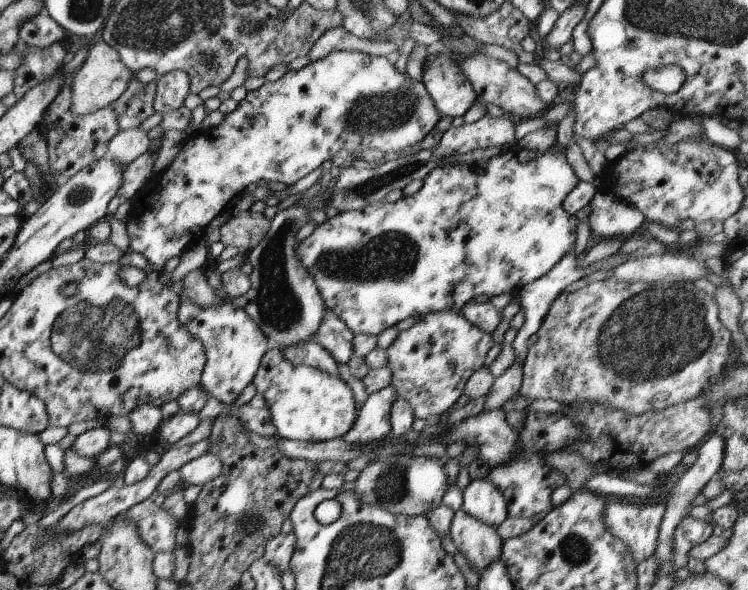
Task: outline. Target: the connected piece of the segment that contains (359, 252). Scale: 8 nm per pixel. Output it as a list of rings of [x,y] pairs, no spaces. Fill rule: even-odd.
[[[556,141],[545,152],[531,152],[525,148],[508,147],[506,152],[499,156],[492,156],[471,165],[439,164],[431,169],[422,180],[421,188],[412,196],[402,196],[392,204],[382,200],[379,204],[366,205],[364,210],[338,213],[321,224],[315,225],[312,234],[303,242],[296,244],[296,258],[302,263],[303,268],[307,269],[323,305],[332,311],[353,335],[362,333],[377,337],[386,328],[393,327],[398,322],[412,316],[419,318],[429,312],[445,310],[458,313],[475,296],[485,294],[485,296],[494,297],[507,292],[516,292],[525,284],[534,282],[547,274],[563,256],[574,248],[578,220],[563,210],[562,203],[579,181],[567,163],[564,147]],[[393,250],[397,250],[401,254],[401,270],[393,268],[393,264],[391,264],[393,258],[389,258],[389,256],[393,254]]]

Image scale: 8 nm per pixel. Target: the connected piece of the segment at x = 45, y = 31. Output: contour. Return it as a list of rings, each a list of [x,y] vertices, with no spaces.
[[[45,12],[26,19],[18,31],[20,44],[36,48],[61,42],[64,36],[65,32]]]

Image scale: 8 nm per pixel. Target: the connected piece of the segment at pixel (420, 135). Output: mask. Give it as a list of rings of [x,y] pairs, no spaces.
[[[334,51],[320,60],[309,61],[300,70],[287,71],[275,82],[265,81],[257,90],[246,92],[235,110],[224,116],[222,124],[187,136],[169,167],[151,175],[141,191],[127,198],[130,202],[124,223],[129,240],[127,249],[141,254],[148,267],[141,270],[124,266],[119,270],[119,279],[133,288],[146,278],[147,270],[159,274],[167,260],[202,240],[204,229],[212,218],[223,213],[250,185],[260,180],[293,185],[323,161],[334,159],[340,149],[398,152],[420,142],[439,119],[422,82],[410,79],[405,73],[399,74],[383,56]]]

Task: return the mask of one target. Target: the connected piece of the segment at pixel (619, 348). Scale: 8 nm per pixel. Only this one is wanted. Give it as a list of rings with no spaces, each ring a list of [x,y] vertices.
[[[613,278],[593,282],[575,292],[559,294],[551,304],[543,323],[537,332],[537,341],[527,348],[527,356],[522,363],[522,380],[518,395],[527,400],[552,400],[563,403],[606,403],[608,407],[621,410],[622,412],[639,415],[646,411],[659,411],[667,406],[686,402],[696,398],[706,387],[717,381],[724,372],[727,363],[730,333],[718,320],[718,309],[712,296],[697,290],[691,282],[661,282],[661,283],[617,283]]]

